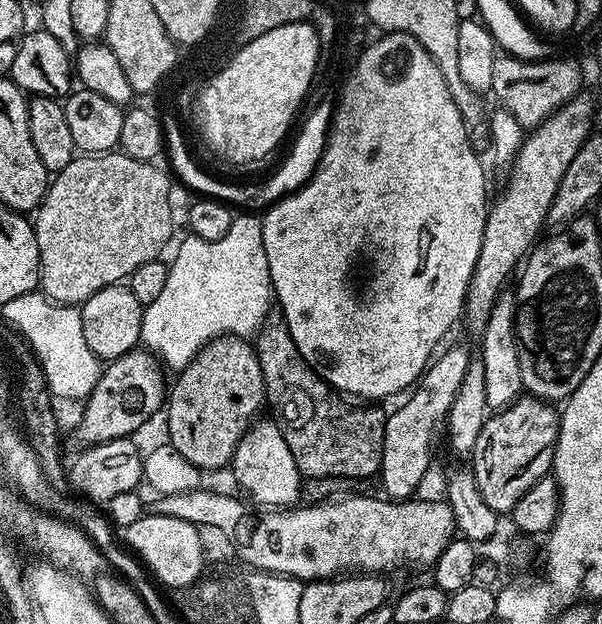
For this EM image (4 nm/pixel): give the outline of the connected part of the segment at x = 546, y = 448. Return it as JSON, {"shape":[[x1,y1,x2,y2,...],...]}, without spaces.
{"shape":[[529,394,489,415,472,453,472,471,483,502,497,515,511,513,529,488,549,475,559,431,559,411]]}

